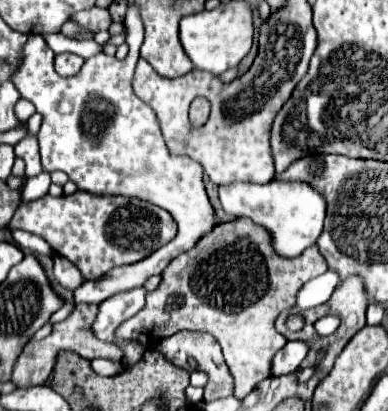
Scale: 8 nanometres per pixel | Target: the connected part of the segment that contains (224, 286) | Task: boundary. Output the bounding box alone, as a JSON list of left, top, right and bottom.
[117,217,327,391]

